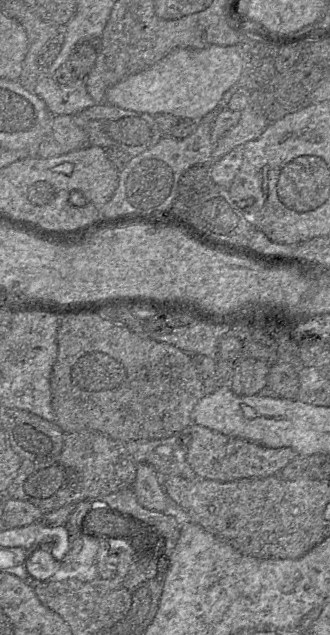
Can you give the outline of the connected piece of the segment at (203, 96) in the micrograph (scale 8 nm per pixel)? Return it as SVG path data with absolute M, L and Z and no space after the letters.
M236 45L176 48L151 67L108 88L105 103L152 116L167 113L199 122L217 108L224 93L238 83L243 70L244 61Z

